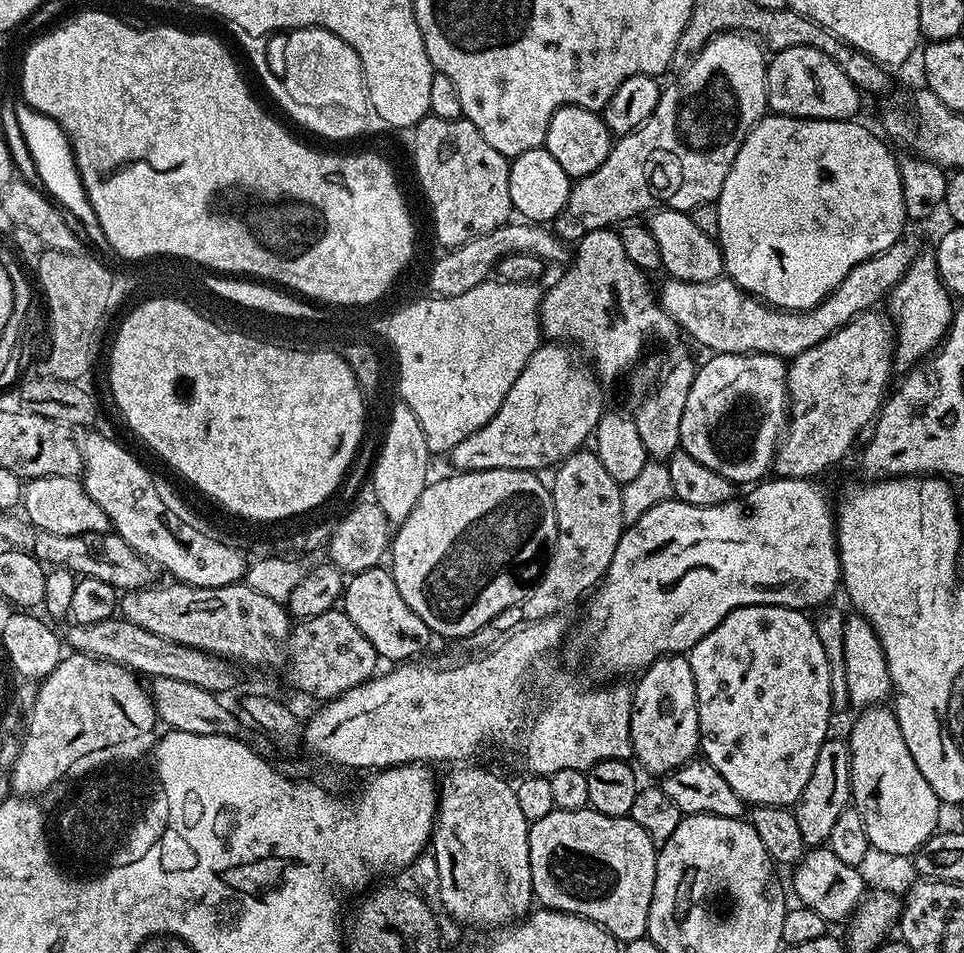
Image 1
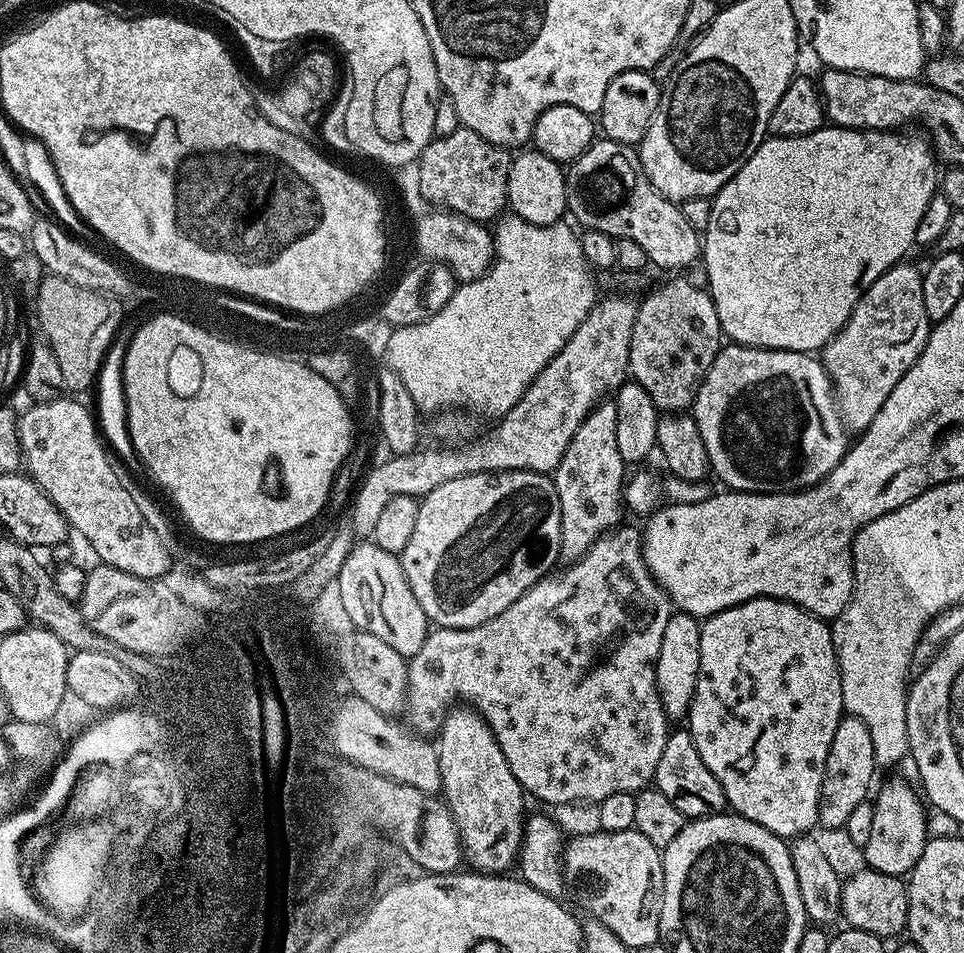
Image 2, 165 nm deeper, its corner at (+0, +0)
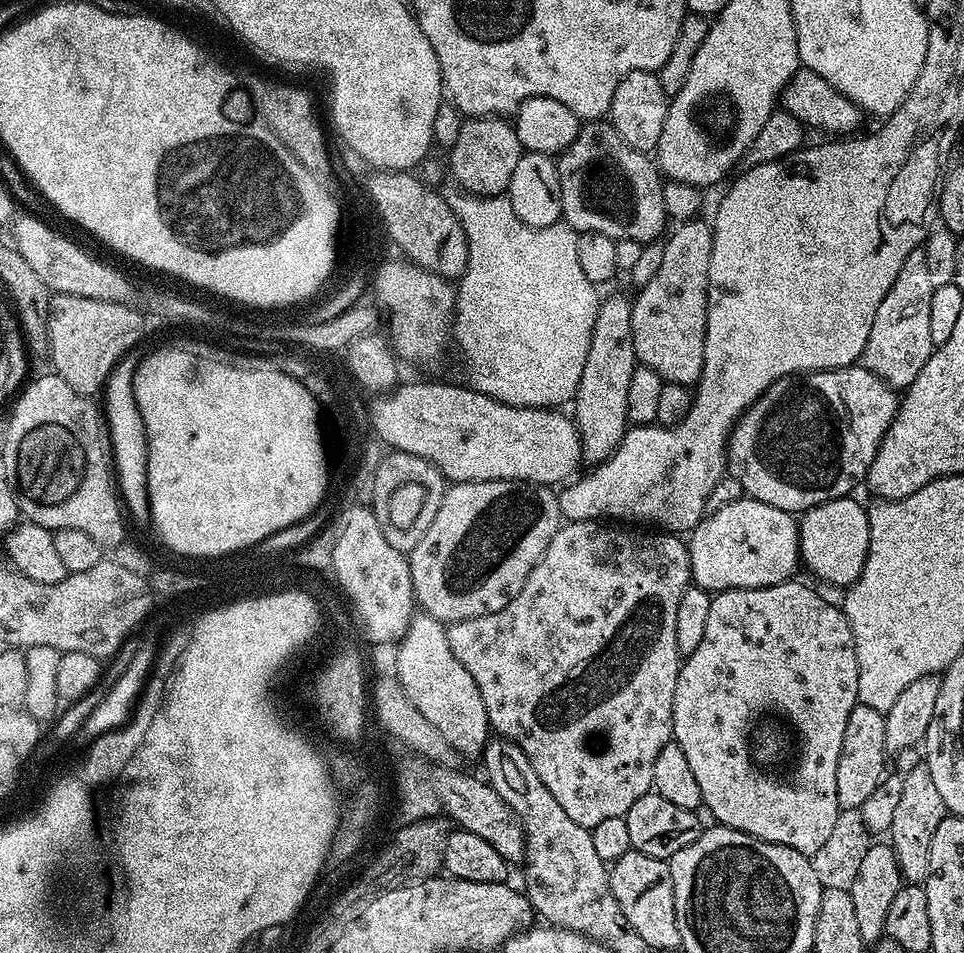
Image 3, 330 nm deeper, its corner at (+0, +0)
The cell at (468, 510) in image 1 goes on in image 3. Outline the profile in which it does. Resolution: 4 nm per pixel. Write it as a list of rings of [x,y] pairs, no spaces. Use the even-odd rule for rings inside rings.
[[[521,480],[452,484],[444,493],[438,514],[434,514],[434,522],[430,522],[430,530],[426,530],[422,542],[407,553],[417,605],[441,622],[459,622],[502,610],[506,602],[524,589],[530,570],[534,570],[546,546],[550,546],[550,538],[554,538],[561,523],[560,497],[543,484],[523,484]]]

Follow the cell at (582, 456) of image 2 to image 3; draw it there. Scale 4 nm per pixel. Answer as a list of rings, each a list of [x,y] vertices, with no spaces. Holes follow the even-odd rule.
[[[605,295],[594,318],[590,350],[586,350],[586,366],[582,366],[582,378],[574,397],[580,455],[587,463],[589,460],[589,465],[599,466],[612,456],[630,427],[626,394],[630,390],[630,378],[634,378],[637,367],[632,337],[632,300],[624,296]]]

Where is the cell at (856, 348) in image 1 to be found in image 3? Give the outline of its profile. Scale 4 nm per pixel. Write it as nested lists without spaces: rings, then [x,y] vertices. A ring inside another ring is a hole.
[[[923,247],[916,248],[906,258],[894,286],[882,298],[878,314],[870,326],[870,338],[864,347],[863,367],[869,368],[875,376],[882,378],[894,390],[907,390],[918,378],[918,370],[926,366],[932,356],[934,345],[930,338],[930,273],[926,267],[926,254]]]

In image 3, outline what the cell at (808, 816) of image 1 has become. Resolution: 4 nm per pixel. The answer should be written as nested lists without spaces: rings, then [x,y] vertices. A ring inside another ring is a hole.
[[[857,703],[846,718],[846,734],[842,734],[842,754],[838,754],[838,802],[841,809],[860,808],[885,778],[886,722],[884,713],[874,706]]]

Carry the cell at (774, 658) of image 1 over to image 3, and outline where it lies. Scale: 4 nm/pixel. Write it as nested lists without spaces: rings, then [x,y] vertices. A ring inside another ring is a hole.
[[[793,578],[765,588],[731,588],[713,595],[710,615],[706,618],[706,634],[702,634],[702,642],[698,642],[696,649],[680,665],[674,690],[672,735],[674,743],[682,746],[682,754],[686,754],[690,770],[694,770],[698,790],[702,790],[703,807],[712,811],[712,816],[716,819],[713,821],[717,825],[742,830],[759,840],[790,846],[799,852],[811,854],[820,846],[825,846],[842,813],[838,802],[838,754],[842,754],[842,734],[846,734],[846,718],[850,718],[850,710],[854,710],[858,703],[860,667],[854,634],[843,611],[837,605],[835,608],[830,601],[823,600],[814,589],[807,588],[798,581],[799,579]]]

